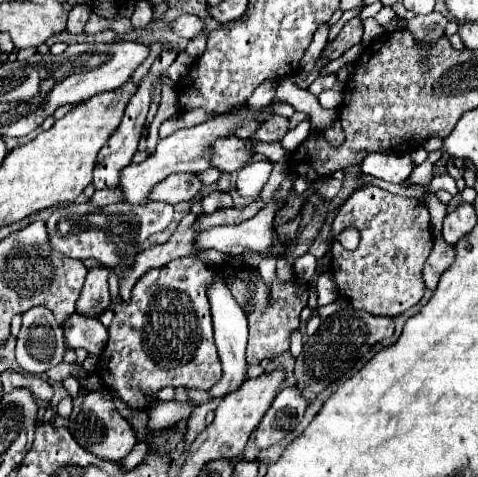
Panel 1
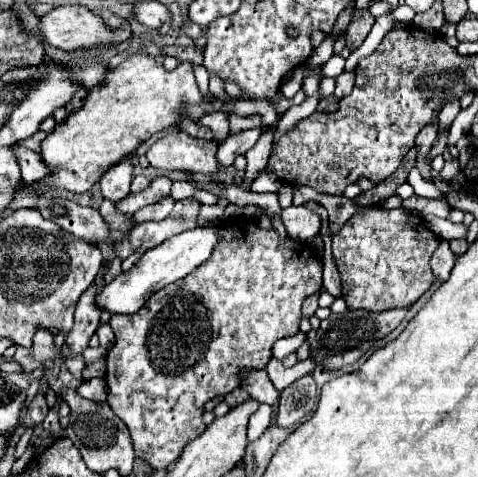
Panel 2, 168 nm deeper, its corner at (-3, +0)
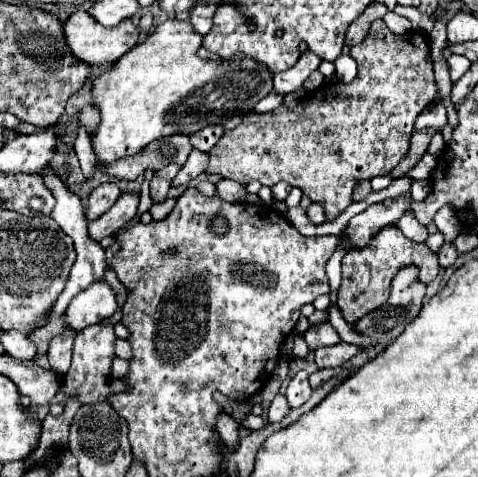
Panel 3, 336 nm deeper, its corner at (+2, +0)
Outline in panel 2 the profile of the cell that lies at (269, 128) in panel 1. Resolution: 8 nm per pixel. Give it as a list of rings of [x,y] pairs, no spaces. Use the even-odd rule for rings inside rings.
[[[251,128],[251,130],[245,130],[245,132],[239,132],[239,134],[229,134],[217,148],[217,162],[221,168],[227,168],[233,164],[233,160],[239,156],[239,154],[245,154],[259,138],[261,134],[261,128]]]

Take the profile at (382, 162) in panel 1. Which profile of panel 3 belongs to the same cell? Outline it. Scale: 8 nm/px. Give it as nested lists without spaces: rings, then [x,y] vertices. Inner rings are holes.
[[[442,206],[434,218],[438,230],[442,230],[442,234],[446,236],[448,242],[452,242],[458,236],[458,214],[454,208],[450,206]]]

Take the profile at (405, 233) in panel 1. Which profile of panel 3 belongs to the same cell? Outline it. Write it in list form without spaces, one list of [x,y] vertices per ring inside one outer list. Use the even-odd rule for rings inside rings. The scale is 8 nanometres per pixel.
[[[390,226],[386,230],[382,228],[382,232],[378,232],[378,236],[370,240],[370,244],[366,244],[366,248],[348,248],[342,258],[342,284],[338,290],[338,306],[346,322],[354,324],[358,318],[386,304],[386,300],[390,298],[392,278],[402,266],[408,266],[408,264],[416,264],[420,268],[418,278],[424,284],[432,282],[440,270],[436,254],[426,244],[418,244],[406,238],[398,226]]]

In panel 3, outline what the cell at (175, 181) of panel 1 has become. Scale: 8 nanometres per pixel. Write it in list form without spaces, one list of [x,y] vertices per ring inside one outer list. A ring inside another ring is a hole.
[[[124,192],[120,198],[114,202],[110,210],[106,210],[98,220],[92,220],[88,224],[88,232],[94,240],[102,240],[106,236],[112,236],[116,230],[124,228],[128,222],[132,222],[138,214],[138,204],[140,204],[140,194],[138,192]]]

